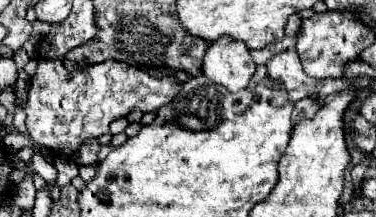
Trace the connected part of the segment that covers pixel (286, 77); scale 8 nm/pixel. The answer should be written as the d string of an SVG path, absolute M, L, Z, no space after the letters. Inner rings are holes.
M286 50L286 52L280 52L278 56L274 56L268 62L268 78L274 80L274 84L280 86L290 96L292 102L298 102L298 100L306 98L308 94L316 94L316 92L332 94L338 90L346 90L352 84L346 78L314 80L314 78L306 76L296 50Z

